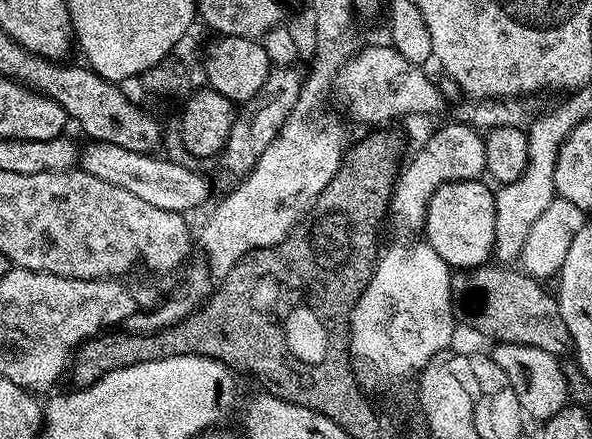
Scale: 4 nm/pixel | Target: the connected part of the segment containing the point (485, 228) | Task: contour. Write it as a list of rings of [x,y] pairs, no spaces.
[[[487,181],[444,182],[434,196],[430,196],[422,230],[428,233],[425,234],[426,241],[447,266],[456,270],[474,270],[493,257],[495,219],[496,195]]]

